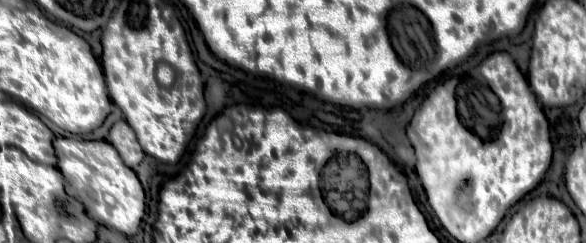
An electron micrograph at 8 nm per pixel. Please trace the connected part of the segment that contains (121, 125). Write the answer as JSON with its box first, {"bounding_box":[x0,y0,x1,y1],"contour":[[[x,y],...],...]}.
{"bounding_box":[109,119,145,167],"contour":[[[119,119],[113,123],[113,127],[109,129],[109,143],[119,151],[121,159],[125,161],[127,167],[137,167],[141,163],[141,159],[145,157],[133,129],[127,125],[127,121]]]}

